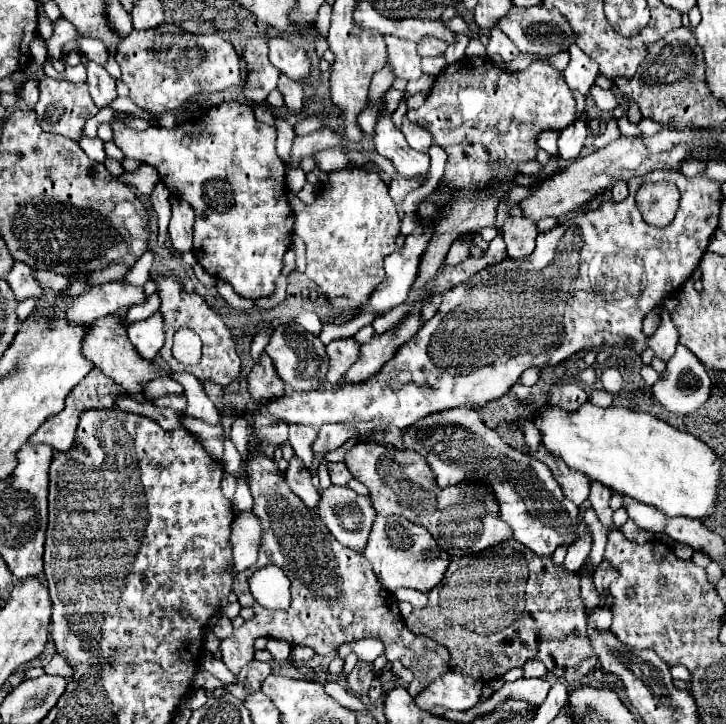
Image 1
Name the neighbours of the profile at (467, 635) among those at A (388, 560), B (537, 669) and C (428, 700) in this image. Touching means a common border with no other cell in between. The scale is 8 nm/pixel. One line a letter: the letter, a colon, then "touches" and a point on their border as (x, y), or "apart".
A: touches (442, 578)
B: touches (539, 660)
C: touches (467, 676)

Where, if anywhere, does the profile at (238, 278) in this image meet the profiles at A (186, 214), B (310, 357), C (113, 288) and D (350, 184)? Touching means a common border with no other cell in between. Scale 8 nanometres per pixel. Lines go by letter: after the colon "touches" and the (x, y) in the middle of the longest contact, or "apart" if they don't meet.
A: touches (194, 216)
B: apart
C: apart
D: touches (293, 222)

